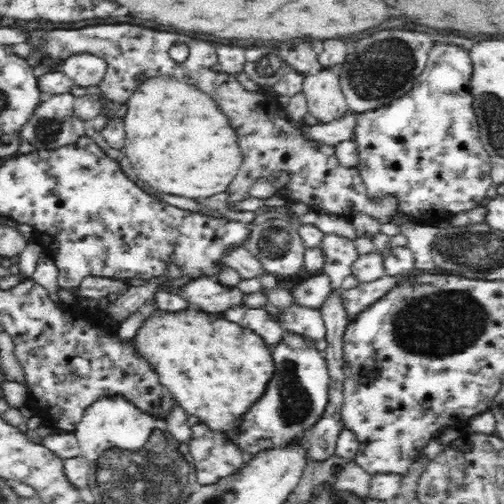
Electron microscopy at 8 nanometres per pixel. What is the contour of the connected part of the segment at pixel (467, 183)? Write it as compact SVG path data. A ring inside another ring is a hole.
M434 44L421 72L413 78L408 92L380 108L359 114L358 126L351 140L360 149L360 162L355 167L362 177L368 195L378 202L387 195L398 200L398 211L413 216L419 223L435 225L452 214L476 208L492 187L491 159L479 138L479 125L469 92L472 62L464 48L454 44Z

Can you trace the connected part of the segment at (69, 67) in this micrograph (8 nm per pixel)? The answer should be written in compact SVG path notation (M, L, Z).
M82 53L68 56L58 66L79 87L101 87L104 76L104 59L93 54Z

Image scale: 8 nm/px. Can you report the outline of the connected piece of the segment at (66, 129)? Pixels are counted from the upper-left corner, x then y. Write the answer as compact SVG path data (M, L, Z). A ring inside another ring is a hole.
M71 93L52 95L46 101L42 101L35 114L31 116L21 130L21 137L26 139L35 150L55 150L62 146L75 144L86 136L85 121L78 118L73 111L76 97Z

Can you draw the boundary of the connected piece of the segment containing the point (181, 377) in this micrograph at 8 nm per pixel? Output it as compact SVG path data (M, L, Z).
M195 307L178 314L150 311L146 318L135 334L135 344L158 372L160 382L188 415L234 438L238 420L258 402L274 376L272 348L253 330Z

